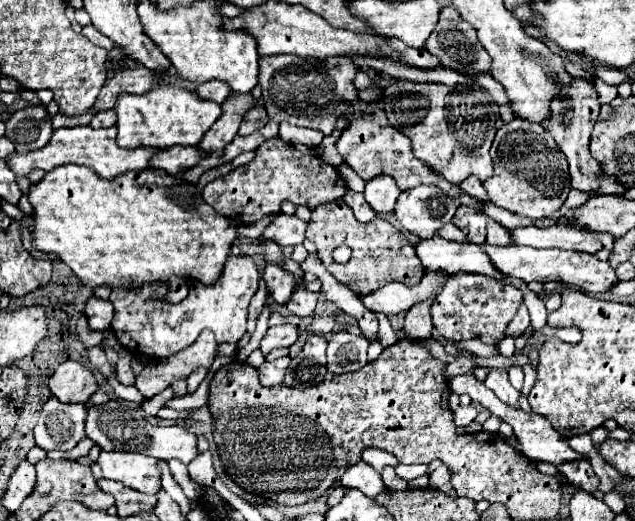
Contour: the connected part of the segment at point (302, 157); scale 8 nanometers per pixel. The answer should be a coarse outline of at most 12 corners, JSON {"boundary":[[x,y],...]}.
{"boundary":[[277,136],[203,200],[235,224],[313,210],[349,188],[317,152]]}

